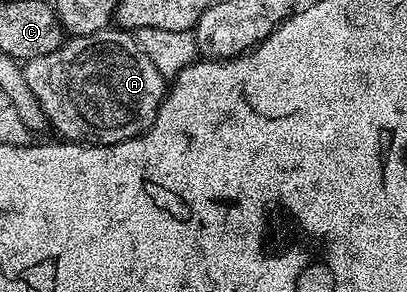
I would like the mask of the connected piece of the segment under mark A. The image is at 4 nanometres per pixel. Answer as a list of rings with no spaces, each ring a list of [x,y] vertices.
[[[120,27],[95,31],[95,35],[66,40],[51,55],[39,55],[24,62],[23,72],[31,94],[38,101],[46,122],[58,129],[66,141],[82,145],[114,145],[138,137],[153,126],[161,100],[167,92],[166,78],[159,75],[155,63],[147,59],[141,41]]]

